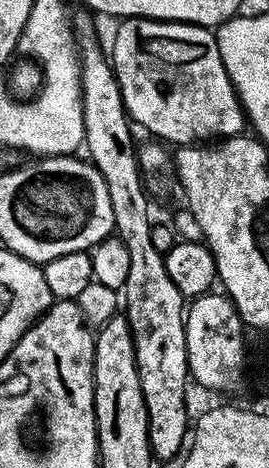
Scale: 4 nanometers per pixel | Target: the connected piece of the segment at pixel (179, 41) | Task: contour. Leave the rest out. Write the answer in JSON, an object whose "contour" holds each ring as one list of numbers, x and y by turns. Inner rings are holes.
{"contour":[[126,17,119,23,122,24,114,35,112,66,120,85,127,116,137,126,139,123,144,130,154,134,151,136,155,140,166,145,202,145,207,141,221,141,232,135,243,134,248,120,243,112,242,102,224,69,217,34,211,28,199,27,196,23,141,17]]}

